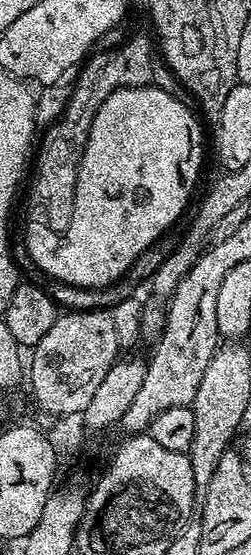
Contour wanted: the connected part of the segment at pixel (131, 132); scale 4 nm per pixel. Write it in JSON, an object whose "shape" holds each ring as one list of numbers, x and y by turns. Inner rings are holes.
{"shape":[[148,86,145,88,122,88,105,102,97,110,93,118,93,126,89,130,87,145,81,158,81,166,77,174,77,194,73,202,73,218,69,226,63,233,49,232,46,230,35,230,27,236,27,252,31,255,31,260,47,276,52,276,55,280,64,280,62,283,76,288,101,288,105,284,114,284,120,276,123,276,129,266,142,254,146,248,155,243,168,228,174,228,180,223,179,215,183,212,183,207,187,204,187,199,191,196,191,191,195,188,195,183,199,180,199,167,203,164,203,132,199,129,200,117,194,111,190,112,181,101,175,96,170,96,163,88]]}

